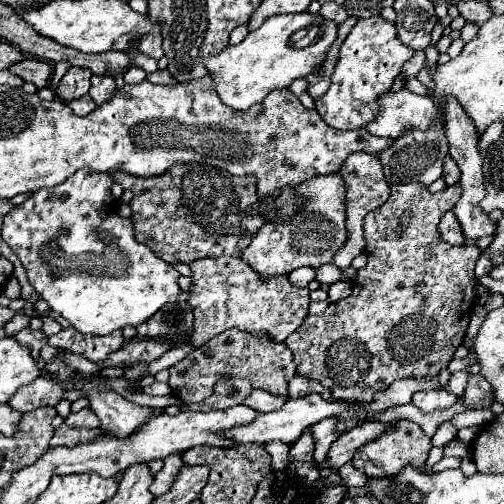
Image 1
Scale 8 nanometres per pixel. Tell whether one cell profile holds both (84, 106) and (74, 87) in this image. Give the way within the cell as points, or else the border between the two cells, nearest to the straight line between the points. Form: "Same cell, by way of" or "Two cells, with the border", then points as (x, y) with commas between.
Two cells, with the border (67, 103), (77, 99), (82, 99), (85, 95), (88, 94)

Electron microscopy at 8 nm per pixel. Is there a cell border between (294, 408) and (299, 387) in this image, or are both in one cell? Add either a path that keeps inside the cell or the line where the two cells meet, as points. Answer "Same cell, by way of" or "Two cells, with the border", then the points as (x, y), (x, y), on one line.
Two cells, with the border (288, 397), (296, 399), (317, 394), (328, 402), (339, 401)

